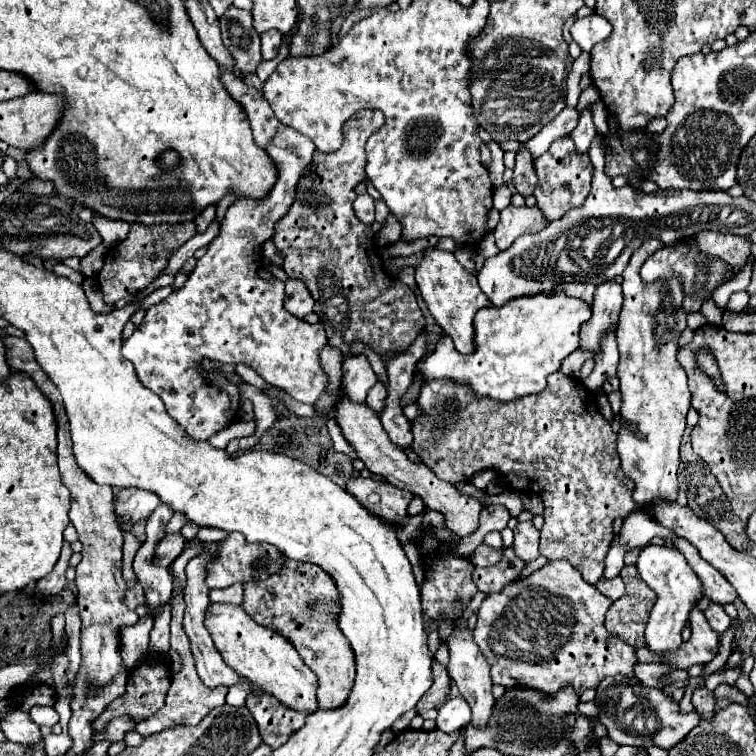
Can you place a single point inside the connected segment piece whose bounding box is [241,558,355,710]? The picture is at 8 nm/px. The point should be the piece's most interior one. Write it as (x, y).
(301, 602)

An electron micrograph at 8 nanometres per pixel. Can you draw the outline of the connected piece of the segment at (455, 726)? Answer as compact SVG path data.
M457 696L447 700L441 708L439 708L439 716L437 716L437 728L443 732L457 732L463 726L467 726L471 720L471 708L465 702L465 698Z

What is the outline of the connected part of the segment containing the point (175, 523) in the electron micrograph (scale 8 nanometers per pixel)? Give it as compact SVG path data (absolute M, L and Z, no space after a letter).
M175 513L165 528L166 535L173 532L179 532L186 523L187 518L184 514Z

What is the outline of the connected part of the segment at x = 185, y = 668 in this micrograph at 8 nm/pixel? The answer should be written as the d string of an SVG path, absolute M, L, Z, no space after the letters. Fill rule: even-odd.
M177 592L173 594L173 620L171 620L171 650L175 650L181 658L181 668L179 672L173 674L173 682L171 682L171 688L167 692L167 698L165 698L165 706L149 716L147 720L143 720L143 724L139 722L135 726L135 730L141 734L141 736L149 736L153 732L161 732L163 728L169 728L169 726L175 726L175 724L199 724L201 718L215 706L221 706L225 704L225 694L227 694L227 688L213 688L213 692L209 692L209 688L205 688L201 684L201 678L197 676L197 670L193 668L193 654L189 652L189 638L185 636L185 630L181 628L181 620L183 620L183 594Z

